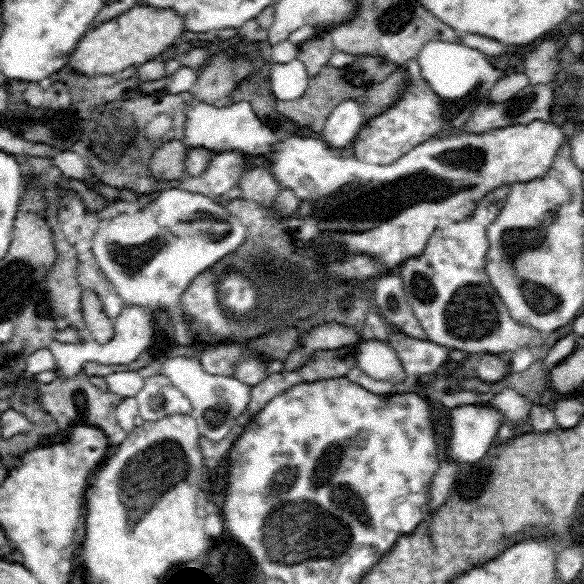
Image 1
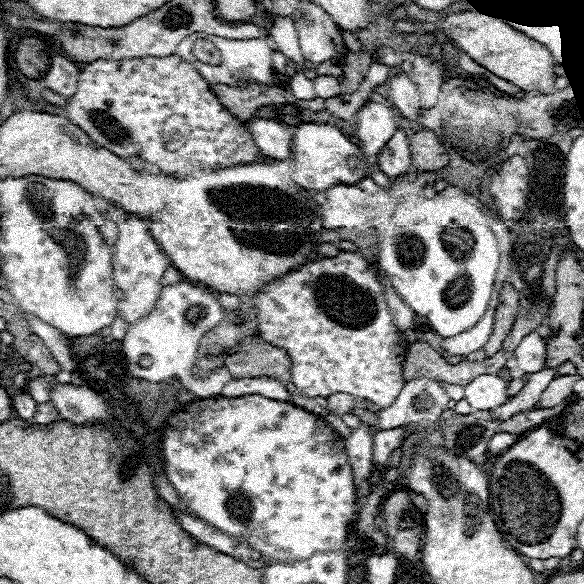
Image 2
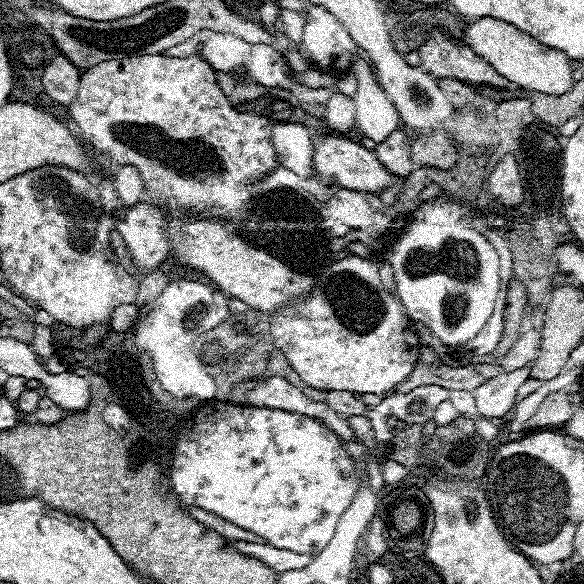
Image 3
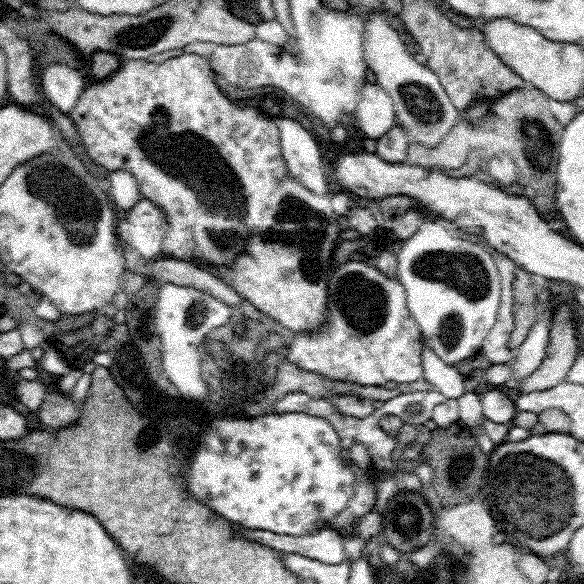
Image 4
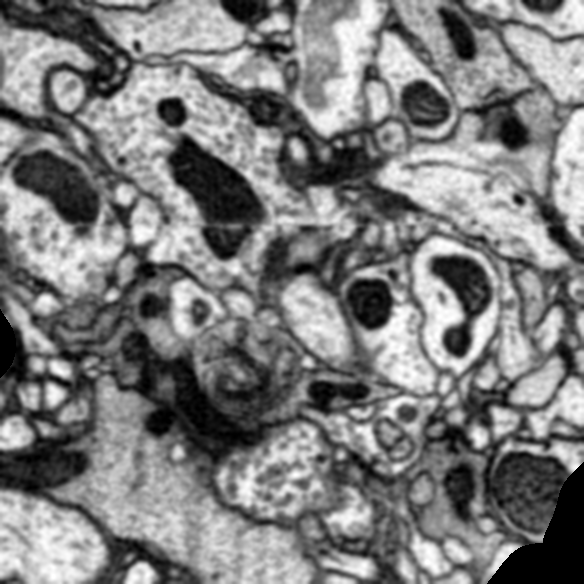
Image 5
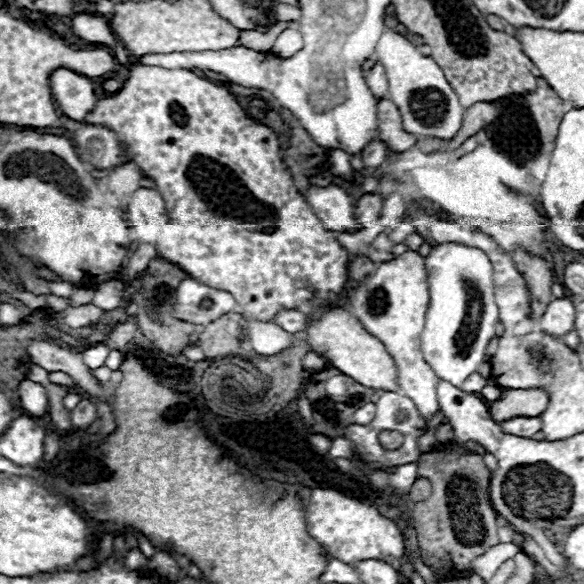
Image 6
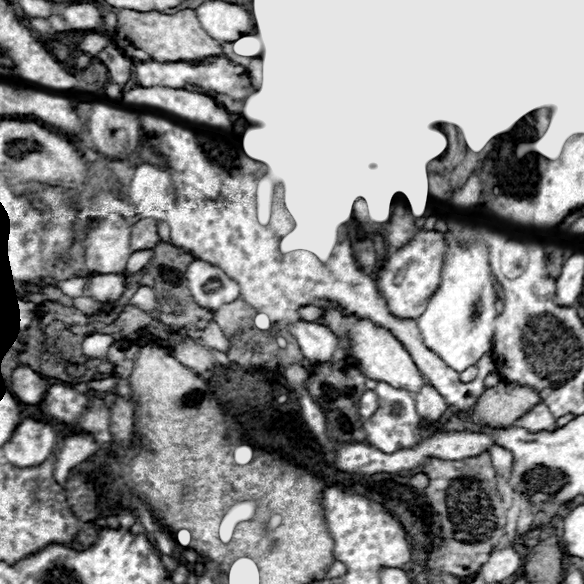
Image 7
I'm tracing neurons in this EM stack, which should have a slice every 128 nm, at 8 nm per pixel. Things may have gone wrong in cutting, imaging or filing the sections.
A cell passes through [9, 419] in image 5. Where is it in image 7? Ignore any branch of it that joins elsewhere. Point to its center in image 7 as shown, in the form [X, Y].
[35, 441]

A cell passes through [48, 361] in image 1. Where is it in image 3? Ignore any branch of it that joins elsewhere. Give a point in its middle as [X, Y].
[526, 350]

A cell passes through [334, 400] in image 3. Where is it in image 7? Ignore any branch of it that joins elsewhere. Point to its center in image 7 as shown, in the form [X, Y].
[369, 403]

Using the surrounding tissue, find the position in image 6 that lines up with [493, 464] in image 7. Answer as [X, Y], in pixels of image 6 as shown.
[491, 473]

